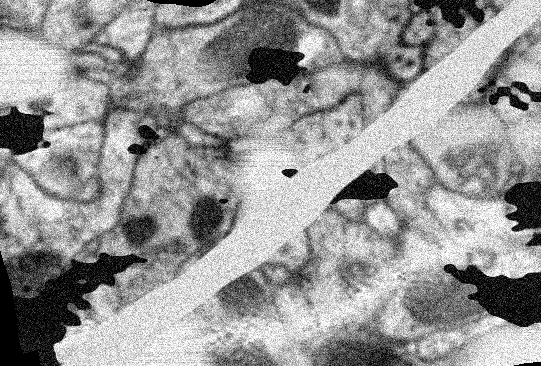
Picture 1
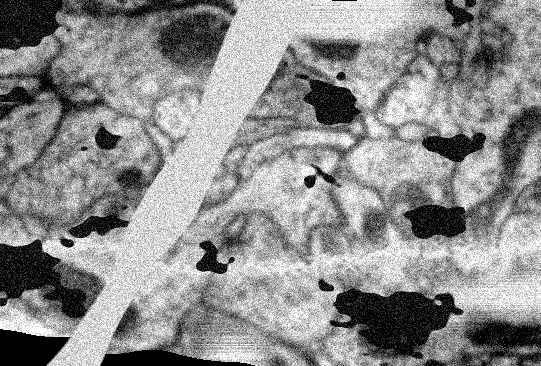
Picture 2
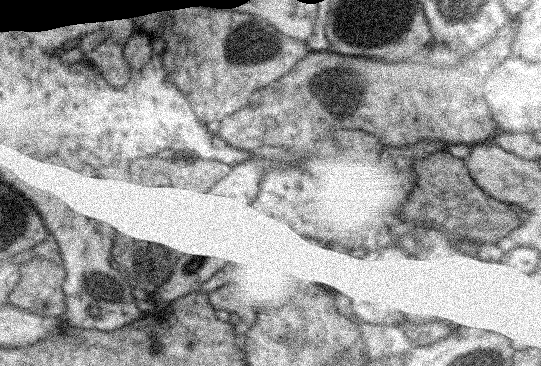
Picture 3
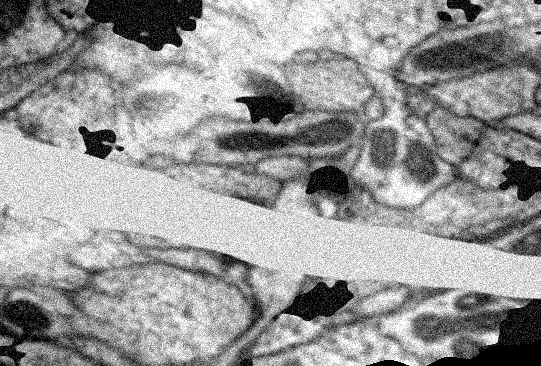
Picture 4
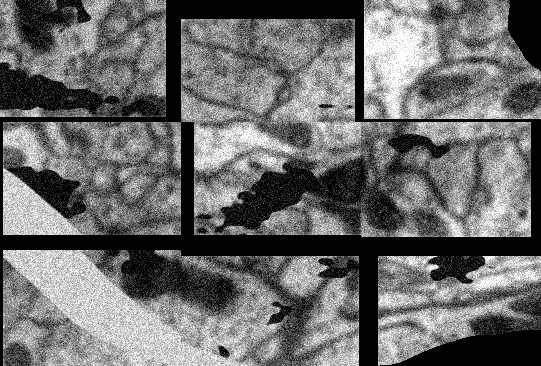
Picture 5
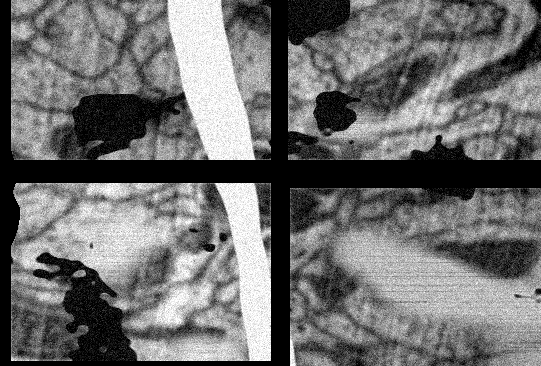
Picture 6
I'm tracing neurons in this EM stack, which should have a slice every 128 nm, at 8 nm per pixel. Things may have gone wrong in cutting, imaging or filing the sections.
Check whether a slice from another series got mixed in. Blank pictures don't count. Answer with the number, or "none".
none

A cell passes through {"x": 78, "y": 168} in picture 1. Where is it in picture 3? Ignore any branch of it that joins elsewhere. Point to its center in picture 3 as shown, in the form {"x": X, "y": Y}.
{"x": 521, "y": 145}

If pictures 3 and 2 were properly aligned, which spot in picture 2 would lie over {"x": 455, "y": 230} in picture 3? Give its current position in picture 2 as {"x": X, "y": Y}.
{"x": 74, "y": 201}

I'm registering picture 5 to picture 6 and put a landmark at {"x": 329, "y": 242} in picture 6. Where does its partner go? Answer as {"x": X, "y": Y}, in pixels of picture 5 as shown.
{"x": 319, "y": 224}

